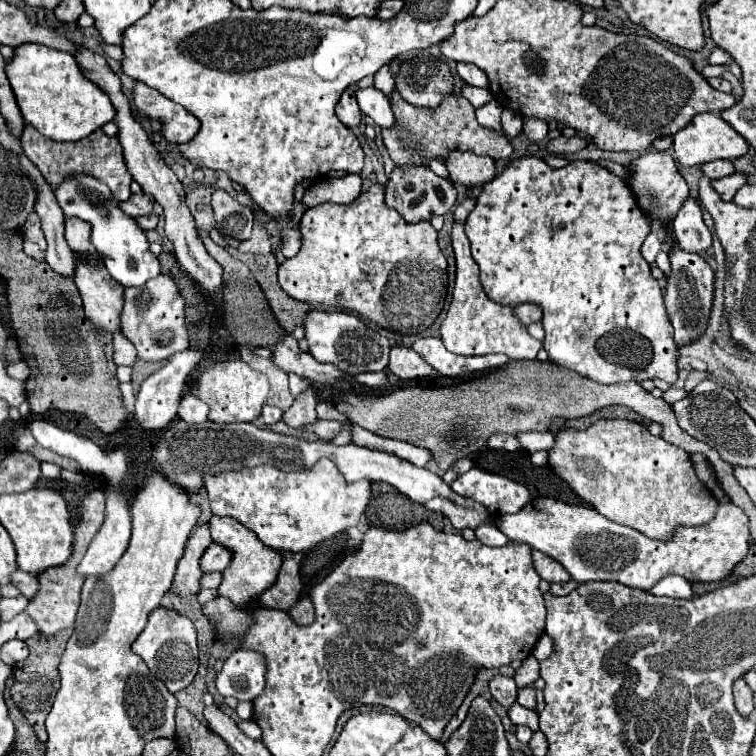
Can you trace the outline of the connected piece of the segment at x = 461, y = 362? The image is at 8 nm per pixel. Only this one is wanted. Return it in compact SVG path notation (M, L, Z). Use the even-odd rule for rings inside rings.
M437 336L419 338L413 344L413 350L421 354L439 374L443 376L465 376L479 370L497 368L509 362L505 354L487 354L487 356L457 356L449 352Z

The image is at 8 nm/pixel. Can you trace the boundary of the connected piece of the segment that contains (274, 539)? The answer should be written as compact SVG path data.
M327 457L321 458L311 470L301 470L301 472L283 472L273 466L257 466L257 468L241 468L217 476L207 476L205 488L215 516L235 518L243 526L253 530L265 546L273 550L293 550L293 552L307 552L317 544L321 544L323 540L333 538L335 534L357 526L359 518L363 516L371 500L371 480L347 484L341 478L337 466L333 466L333 462Z

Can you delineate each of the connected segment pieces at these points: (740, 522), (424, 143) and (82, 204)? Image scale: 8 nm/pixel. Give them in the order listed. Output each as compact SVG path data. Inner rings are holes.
M535 498L521 512L499 518L497 526L509 540L525 542L531 548L555 558L577 582L615 580L639 590L651 590L667 574L679 574L689 582L725 580L733 566L741 562L749 550L747 514L731 502L719 504L713 522L707 526L681 528L669 542L651 540L629 526L607 520L593 508L565 504L555 498ZM591 538L601 542L601 546L593 548L589 544ZM613 538L619 538L619 542L613 542Z
M397 90L391 94L391 108L395 114L395 126L393 128L381 128L383 142L387 146L387 152L395 166L423 166L429 158L437 158L447 162L449 154L459 152L473 152L479 156L489 156L493 160L509 158L509 140L475 120L475 108L457 94L447 94L443 102L437 108L423 108L413 106L411 102L403 100Z
M79 174L73 180L57 186L55 198L63 208L65 216L77 216L91 224L93 228L91 244L105 258L105 268L109 270L113 280L117 280L123 286L143 286L147 280L151 280L161 272L159 260L149 252L149 242L145 238L145 232L135 224L133 218L125 216L119 210L105 184L101 184L91 176Z

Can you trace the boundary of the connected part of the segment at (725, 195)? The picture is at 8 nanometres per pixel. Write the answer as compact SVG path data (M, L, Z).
M735 172L731 174L729 178L719 178L719 180L713 180L711 186L715 188L715 192L723 198L723 200L733 200L735 192L747 184L747 174L741 174L741 172Z

